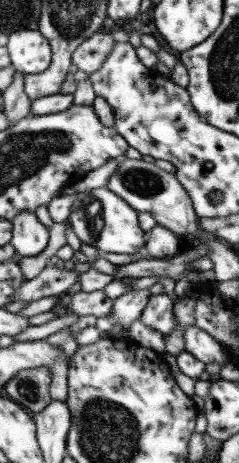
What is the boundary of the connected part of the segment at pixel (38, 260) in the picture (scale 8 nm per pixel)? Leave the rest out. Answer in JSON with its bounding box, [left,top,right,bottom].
[18,224,66,280]

